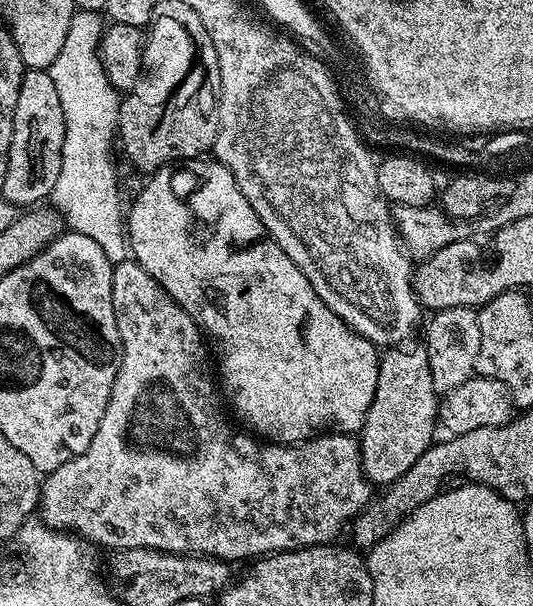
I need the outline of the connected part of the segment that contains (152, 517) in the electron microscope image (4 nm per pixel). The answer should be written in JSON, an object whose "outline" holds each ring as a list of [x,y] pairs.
{"outline":[[[128,259],[114,266],[111,274],[113,315],[117,319],[117,331],[123,348],[123,352],[119,354],[119,370],[111,388],[109,403],[105,407],[105,415],[101,415],[101,427],[97,427],[97,435],[93,435],[93,443],[89,443],[89,447],[85,447],[81,455],[69,459],[69,463],[61,463],[57,471],[42,478],[37,513],[43,524],[50,529],[82,537],[96,547],[104,545],[107,551],[156,549],[166,553],[194,553],[201,557],[219,557],[228,563],[236,563],[235,561],[241,560],[242,557],[258,559],[268,553],[282,553],[284,549],[304,549],[306,545],[326,545],[334,542],[338,538],[335,536],[342,529],[344,532],[373,500],[373,486],[363,474],[359,437],[350,433],[328,432],[326,435],[316,435],[298,443],[268,443],[266,440],[256,439],[250,432],[238,433],[223,414],[224,406],[221,404],[221,393],[213,376],[213,365],[212,362],[211,365],[207,362],[207,349],[203,346],[205,337],[194,319],[163,290],[161,283],[157,283],[157,279],[153,279],[153,275],[149,275],[149,271],[145,271],[145,267],[141,267],[135,260]]]}

